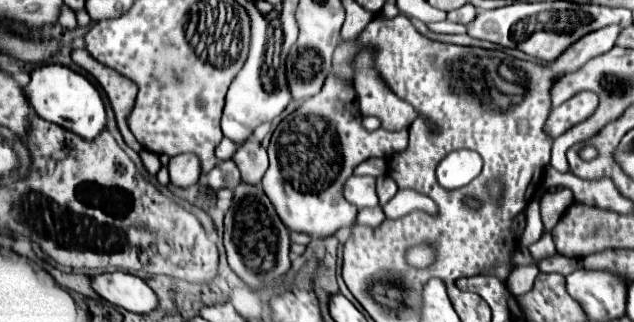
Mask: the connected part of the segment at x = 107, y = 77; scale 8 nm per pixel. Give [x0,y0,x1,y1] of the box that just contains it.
[72,49,142,153]

